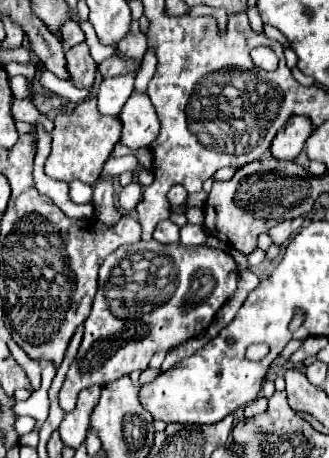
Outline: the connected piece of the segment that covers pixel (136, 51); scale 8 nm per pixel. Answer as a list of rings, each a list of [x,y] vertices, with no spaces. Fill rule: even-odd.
[[[133,20],[130,26],[130,32],[117,46],[119,54],[124,58],[132,58],[140,62],[148,48],[147,35],[141,32],[139,21]]]

